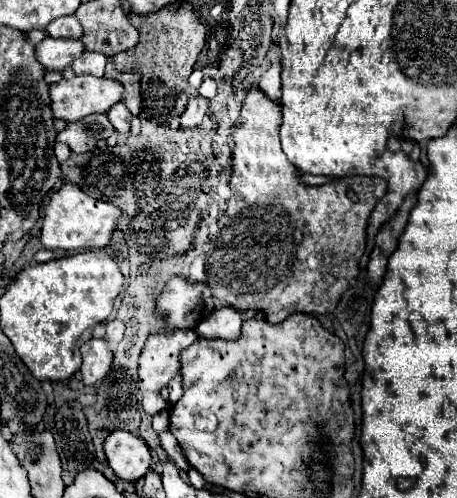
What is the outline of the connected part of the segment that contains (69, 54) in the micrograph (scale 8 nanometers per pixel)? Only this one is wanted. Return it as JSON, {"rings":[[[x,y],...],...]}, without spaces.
{"rings":[[[46,37],[42,43],[36,45],[36,57],[40,57],[40,63],[44,65],[46,71],[62,71],[82,53],[84,53],[82,39]]]}

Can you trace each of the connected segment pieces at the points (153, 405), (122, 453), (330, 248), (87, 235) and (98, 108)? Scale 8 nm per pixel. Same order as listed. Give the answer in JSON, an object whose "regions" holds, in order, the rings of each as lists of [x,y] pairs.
{"regions":[[[[178,329],[176,333],[168,333],[168,331],[160,331],[160,333],[154,333],[148,337],[144,349],[142,349],[142,355],[140,355],[140,361],[138,361],[138,387],[140,387],[140,393],[142,393],[142,407],[148,415],[156,415],[160,411],[164,411],[168,407],[168,401],[164,401],[160,397],[160,389],[168,385],[170,379],[174,379],[180,371],[180,365],[178,365],[178,355],[182,349],[186,349],[188,345],[192,345],[194,341],[198,339],[198,335],[190,329],[182,331]]],[[[116,429],[104,441],[104,453],[108,465],[124,481],[138,481],[152,467],[152,453],[144,439],[130,431]]],[[[252,87],[242,103],[242,111],[232,133],[232,197],[226,201],[226,211],[222,219],[218,219],[218,233],[210,239],[210,249],[206,253],[206,273],[212,297],[238,311],[262,311],[264,319],[270,323],[282,321],[292,311],[326,315],[336,309],[340,297],[354,287],[354,281],[360,275],[360,257],[366,249],[368,217],[376,201],[386,193],[386,183],[382,179],[378,185],[366,185],[374,181],[358,175],[344,179],[344,185],[330,185],[330,181],[320,187],[300,185],[298,169],[288,163],[280,149],[280,125],[280,105],[272,105],[264,93]]],[[[66,183],[62,185],[50,199],[40,241],[46,249],[64,249],[64,251],[82,251],[82,249],[104,249],[110,243],[112,231],[116,229],[118,219],[122,217],[122,209],[86,195],[78,185]]],[[[80,75],[70,81],[50,85],[52,111],[56,119],[80,121],[92,113],[106,113],[118,101],[122,101],[124,87],[114,79],[98,79],[92,75]]]]}

